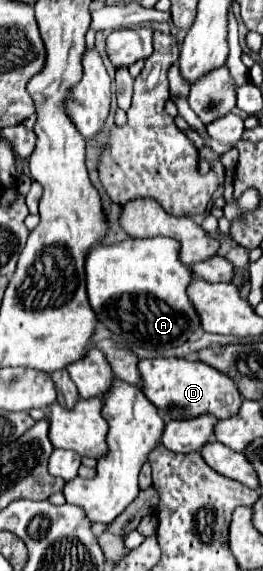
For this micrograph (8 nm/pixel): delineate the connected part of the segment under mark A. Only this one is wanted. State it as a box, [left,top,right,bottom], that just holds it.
[85,238,201,352]

